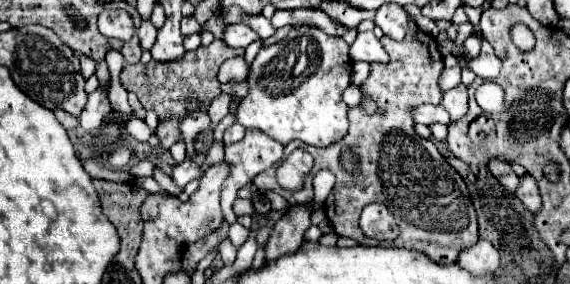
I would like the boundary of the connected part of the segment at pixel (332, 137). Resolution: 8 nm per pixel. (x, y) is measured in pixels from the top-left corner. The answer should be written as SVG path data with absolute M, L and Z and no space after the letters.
M317 27L293 29L283 41L263 47L249 73L249 95L237 107L237 121L255 127L287 145L299 139L313 147L329 147L349 131L347 105L341 93L351 85L349 45Z

